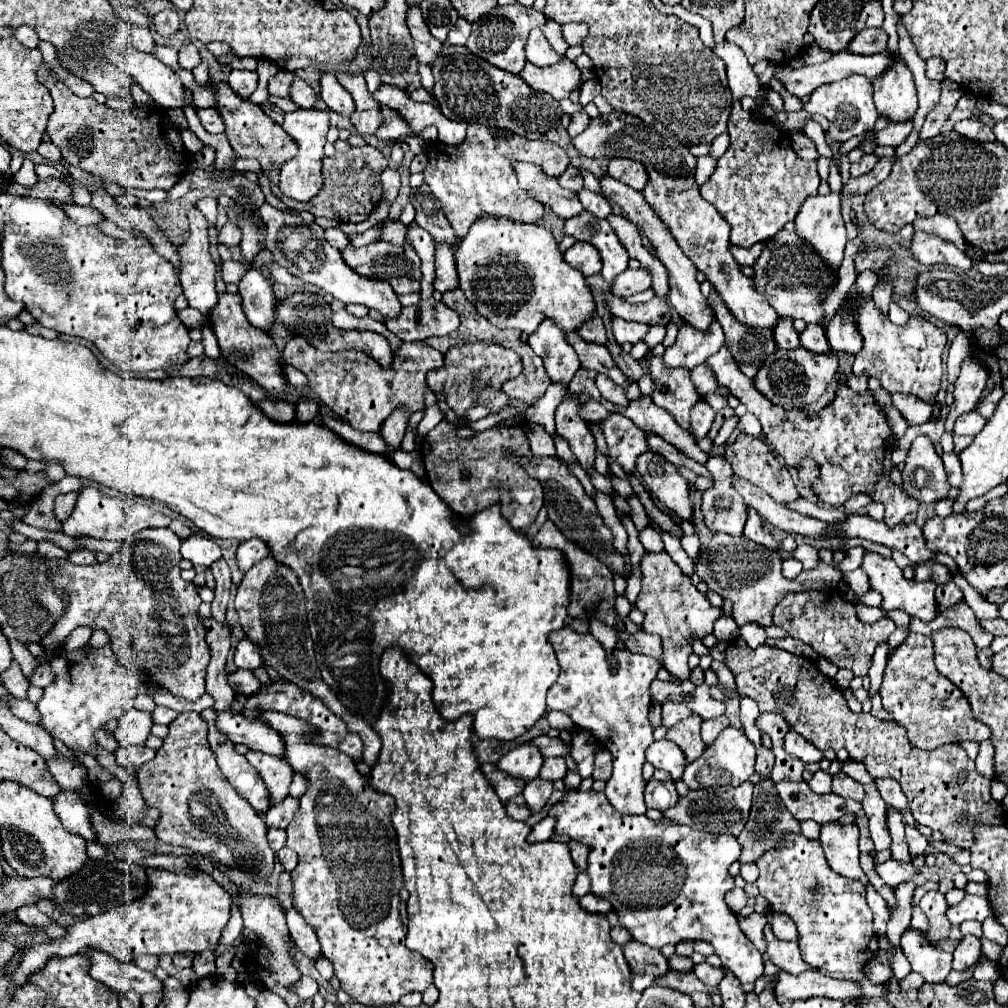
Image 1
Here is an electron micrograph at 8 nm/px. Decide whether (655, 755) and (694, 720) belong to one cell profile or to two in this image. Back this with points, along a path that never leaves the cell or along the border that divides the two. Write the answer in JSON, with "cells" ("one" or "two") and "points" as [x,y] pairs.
{"cells":"two","points":[[666,738],[669,741],[673,741],[673,743],[676,743],[683,750],[683,753],[685,753],[685,757],[687,758],[688,764]]}

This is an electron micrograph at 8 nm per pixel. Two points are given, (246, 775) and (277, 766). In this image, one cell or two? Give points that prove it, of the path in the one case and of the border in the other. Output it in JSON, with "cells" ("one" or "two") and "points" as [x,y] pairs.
{"cells":"two","points":[[244,754],[246,760],[259,772],[259,775],[261,775],[262,780],[265,782],[270,798],[272,798],[272,804]]}

